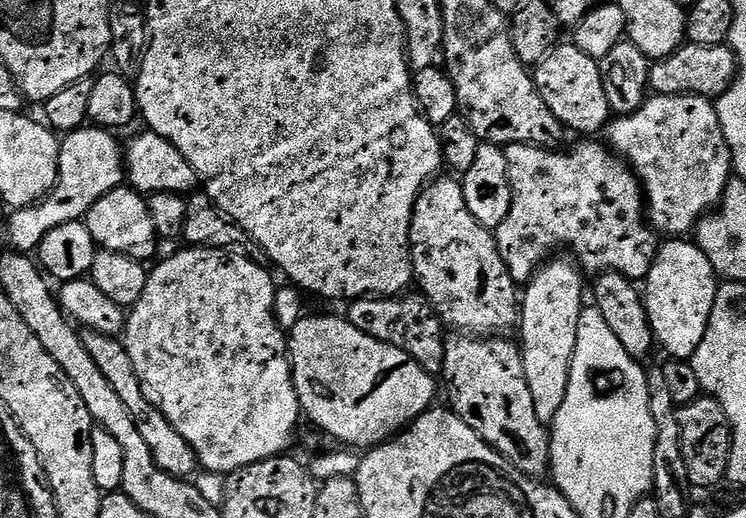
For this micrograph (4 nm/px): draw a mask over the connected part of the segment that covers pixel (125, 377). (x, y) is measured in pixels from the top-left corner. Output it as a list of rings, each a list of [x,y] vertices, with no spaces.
[[[91,330],[83,333],[84,345],[90,358],[93,358],[98,370],[105,375],[110,381],[110,386],[117,391],[118,398],[125,403],[126,410],[134,419],[134,424],[138,428],[138,432],[146,441],[146,446],[150,447],[151,456],[154,458],[157,466],[166,470],[171,476],[181,478],[191,477],[193,470],[197,469],[196,456],[190,450],[185,439],[172,426],[170,422],[160,412],[159,408],[153,406],[146,399],[143,390],[141,390],[141,382],[134,373],[134,364],[130,359],[130,354],[126,354],[123,343],[117,337],[107,336],[101,332]]]

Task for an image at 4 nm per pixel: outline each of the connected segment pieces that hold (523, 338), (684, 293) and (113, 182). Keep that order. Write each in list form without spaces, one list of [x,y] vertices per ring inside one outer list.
[[[549,259],[528,281],[518,308],[518,347],[526,366],[526,386],[530,388],[530,399],[534,402],[534,414],[538,414],[546,426],[551,425],[558,410],[562,410],[566,386],[570,386],[574,346],[578,342],[578,318],[586,307],[586,284],[584,288],[585,277],[581,269],[571,259],[556,259]]]
[[[676,238],[665,241],[656,252],[654,266],[644,279],[644,304],[647,307],[648,321],[655,334],[657,347],[664,350],[669,359],[691,361],[706,334],[706,326],[712,317],[719,292],[720,278],[710,264],[706,254],[690,240]]]
[[[85,126],[76,132],[67,133],[60,140],[56,185],[44,200],[30,207],[15,209],[10,214],[12,216],[8,220],[6,234],[11,249],[21,254],[37,251],[50,230],[75,220],[83,221],[98,198],[110,194],[110,190],[125,183],[126,152],[112,136],[115,135],[107,128]]]

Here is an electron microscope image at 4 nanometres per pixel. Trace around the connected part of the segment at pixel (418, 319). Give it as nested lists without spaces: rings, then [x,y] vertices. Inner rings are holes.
[[[408,290],[395,296],[365,296],[351,301],[347,308],[346,319],[358,326],[358,330],[398,350],[406,350],[406,354],[410,354],[410,358],[414,358],[414,362],[422,365],[432,377],[443,373],[446,328],[423,292]]]

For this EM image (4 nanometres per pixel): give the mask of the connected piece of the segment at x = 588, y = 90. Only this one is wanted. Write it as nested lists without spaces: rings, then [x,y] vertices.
[[[575,42],[557,43],[543,62],[535,65],[534,79],[542,102],[550,106],[550,114],[554,114],[569,133],[581,132],[584,135],[581,137],[592,138],[595,132],[603,133],[607,129],[613,111],[610,102],[606,102],[606,90],[602,90],[599,63],[590,58],[590,54],[582,54]]]

